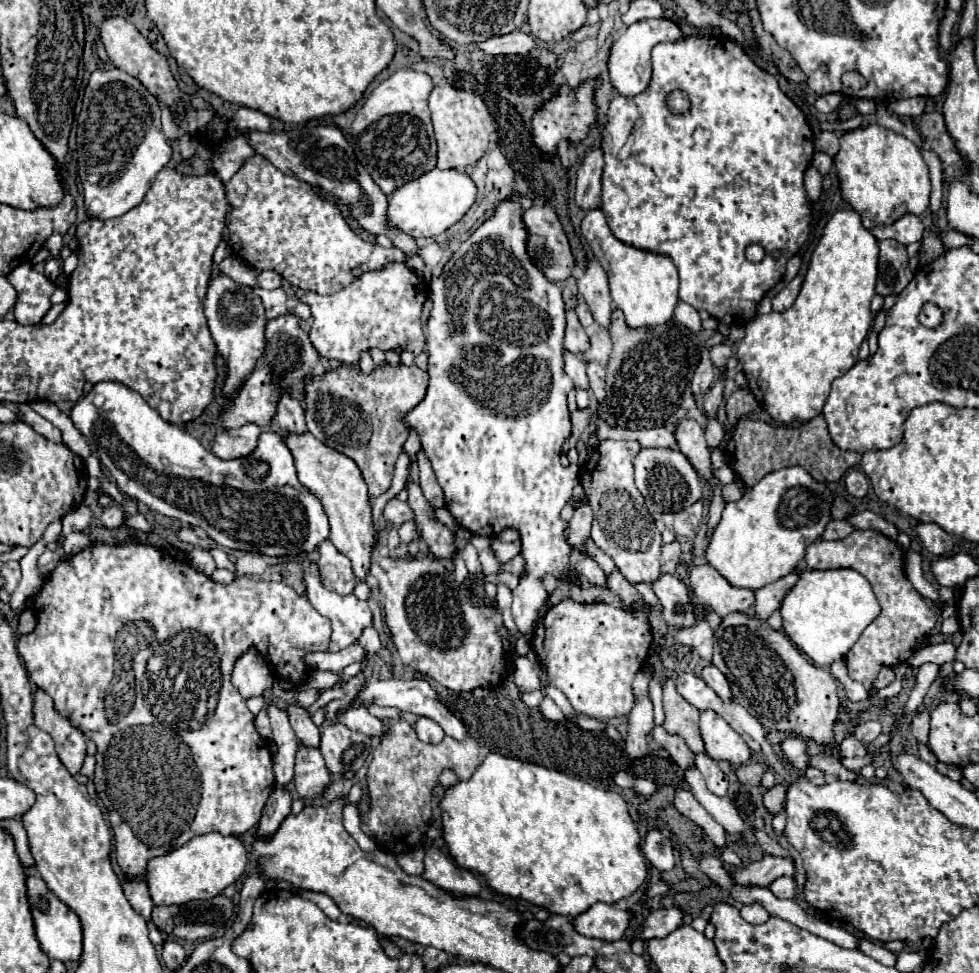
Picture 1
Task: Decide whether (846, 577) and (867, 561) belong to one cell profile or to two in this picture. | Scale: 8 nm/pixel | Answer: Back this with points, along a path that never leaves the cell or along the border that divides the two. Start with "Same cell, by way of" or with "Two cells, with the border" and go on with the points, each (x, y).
Two cells, with the border (804, 567), (810, 570), (852, 568), (852, 570), (862, 574), (870, 583), (881, 608), (880, 615), (866, 628)

